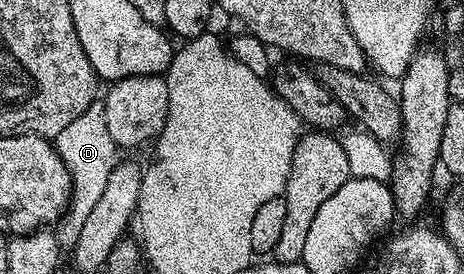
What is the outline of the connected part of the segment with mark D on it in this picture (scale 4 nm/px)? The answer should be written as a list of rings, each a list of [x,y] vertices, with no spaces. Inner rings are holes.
[[[96,100],[67,125],[53,140],[55,151],[65,160],[65,168],[69,168],[71,177],[71,205],[64,213],[57,226],[59,249],[63,252],[74,251],[77,236],[81,236],[81,228],[85,220],[93,212],[97,200],[101,200],[101,192],[105,192],[105,183],[109,181],[109,172],[113,172],[117,161],[117,147],[113,136],[109,136],[109,127],[105,121],[105,105]]]

